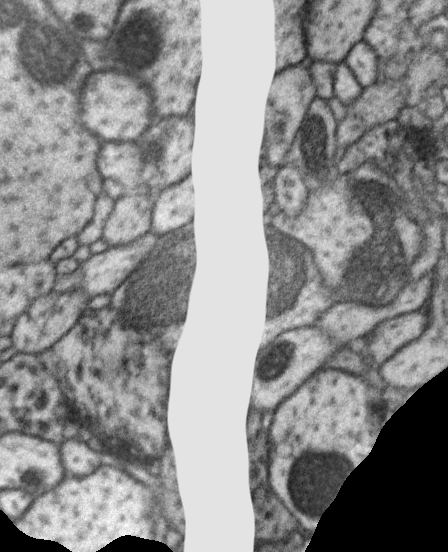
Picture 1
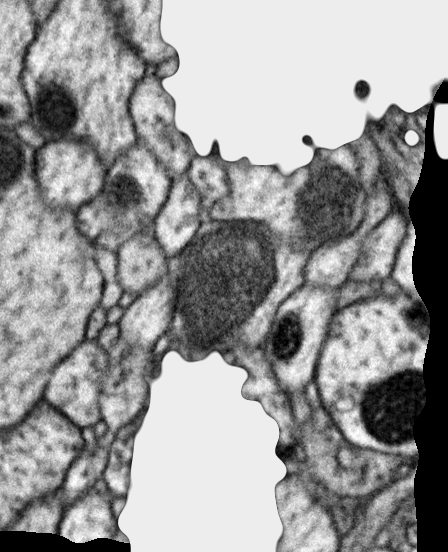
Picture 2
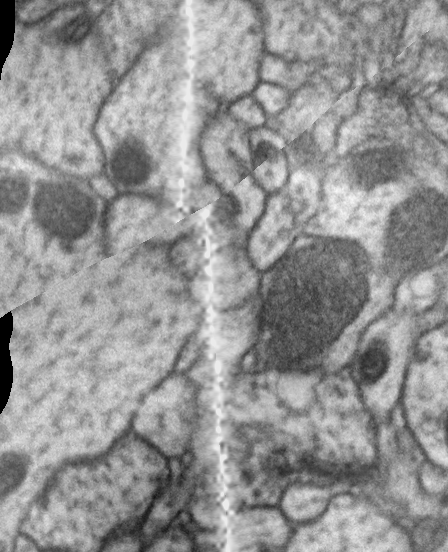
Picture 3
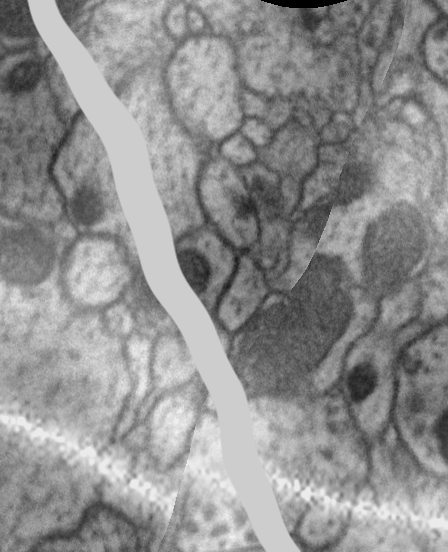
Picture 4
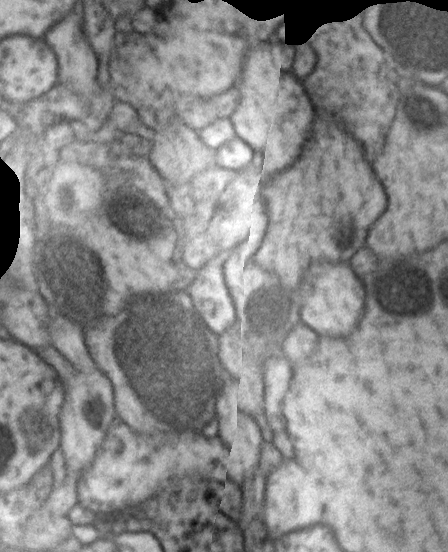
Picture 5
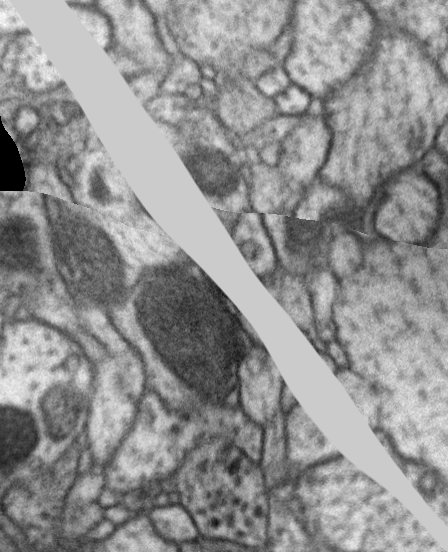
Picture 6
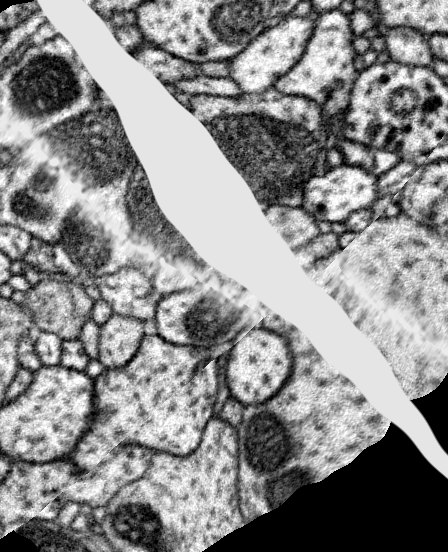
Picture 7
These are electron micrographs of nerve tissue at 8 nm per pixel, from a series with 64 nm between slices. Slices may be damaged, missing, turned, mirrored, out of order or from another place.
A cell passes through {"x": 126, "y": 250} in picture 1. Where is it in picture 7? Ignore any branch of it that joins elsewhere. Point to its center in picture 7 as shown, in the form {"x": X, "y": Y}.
{"x": 334, "y": 196}

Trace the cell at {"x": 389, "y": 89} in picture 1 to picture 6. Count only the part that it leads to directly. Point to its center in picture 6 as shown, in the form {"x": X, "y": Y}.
{"x": 240, "y": 107}

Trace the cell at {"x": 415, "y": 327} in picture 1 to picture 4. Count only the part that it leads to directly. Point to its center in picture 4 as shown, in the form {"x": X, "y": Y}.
{"x": 441, "y": 292}

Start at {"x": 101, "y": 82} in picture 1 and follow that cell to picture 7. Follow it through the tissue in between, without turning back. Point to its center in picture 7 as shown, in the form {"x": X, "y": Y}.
{"x": 257, "y": 367}

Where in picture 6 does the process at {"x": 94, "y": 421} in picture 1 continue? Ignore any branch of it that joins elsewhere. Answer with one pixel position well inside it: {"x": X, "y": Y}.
{"x": 160, "y": 441}

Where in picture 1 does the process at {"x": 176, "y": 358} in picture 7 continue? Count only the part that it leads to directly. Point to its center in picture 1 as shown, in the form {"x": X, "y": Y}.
{"x": 177, "y": 26}

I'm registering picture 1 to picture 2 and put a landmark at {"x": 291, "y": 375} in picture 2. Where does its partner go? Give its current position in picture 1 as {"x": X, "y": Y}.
{"x": 258, "y": 397}

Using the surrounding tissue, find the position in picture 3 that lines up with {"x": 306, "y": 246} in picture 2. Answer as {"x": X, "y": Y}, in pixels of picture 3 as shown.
{"x": 399, "y": 266}

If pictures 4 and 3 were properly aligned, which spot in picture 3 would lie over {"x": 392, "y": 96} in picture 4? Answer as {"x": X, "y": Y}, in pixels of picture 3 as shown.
{"x": 427, "y": 83}

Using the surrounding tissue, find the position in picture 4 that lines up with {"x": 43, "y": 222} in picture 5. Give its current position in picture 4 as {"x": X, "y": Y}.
{"x": 422, "y": 202}

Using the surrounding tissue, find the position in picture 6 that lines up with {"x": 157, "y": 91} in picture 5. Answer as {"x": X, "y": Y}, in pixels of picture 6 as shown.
{"x": 213, "y": 41}

